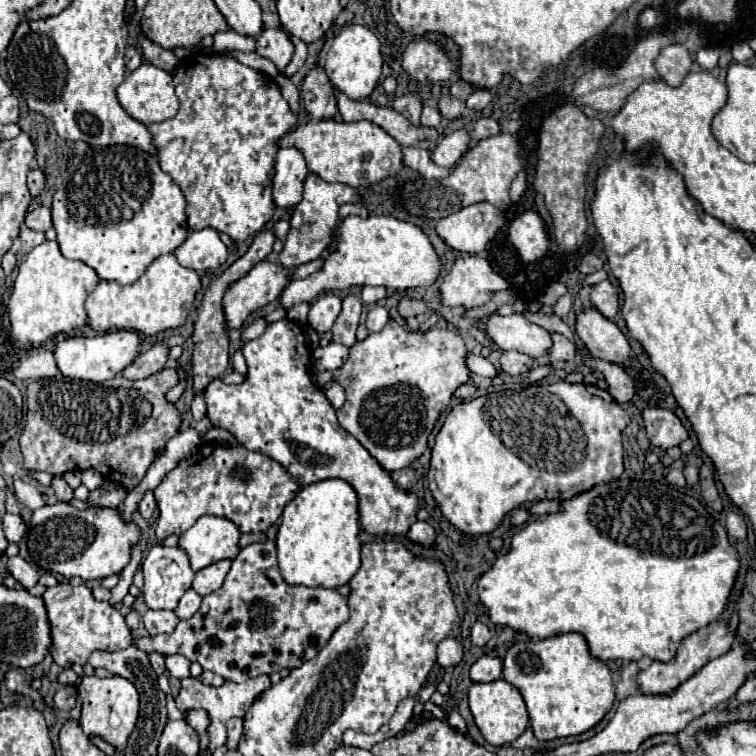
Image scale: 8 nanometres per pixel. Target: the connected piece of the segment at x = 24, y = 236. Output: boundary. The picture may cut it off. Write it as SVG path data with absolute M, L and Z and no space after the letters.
M22 226L20 228L20 244L22 244L22 254L28 254L34 246L38 246L38 244L42 244L46 238L44 238L44 234L42 232L34 232L34 230L30 230L30 228L26 228L26 226Z

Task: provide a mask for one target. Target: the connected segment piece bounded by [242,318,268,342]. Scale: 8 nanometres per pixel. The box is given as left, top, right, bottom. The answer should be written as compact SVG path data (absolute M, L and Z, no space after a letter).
M258 318L258 320L254 320L246 330L244 330L244 334L242 334L242 340L244 342L248 342L248 340L252 340L252 338L256 338L256 336L260 336L260 332L264 332L264 328L266 328L268 324L266 324L266 320L264 318Z

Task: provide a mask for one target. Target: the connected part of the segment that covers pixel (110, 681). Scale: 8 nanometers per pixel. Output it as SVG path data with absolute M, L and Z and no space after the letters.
M84 676L78 686L78 694L82 698L82 716L80 716L82 730L88 736L100 736L102 740L106 740L108 744L112 744L116 750L122 752L138 720L138 692L134 684L122 676L112 678Z

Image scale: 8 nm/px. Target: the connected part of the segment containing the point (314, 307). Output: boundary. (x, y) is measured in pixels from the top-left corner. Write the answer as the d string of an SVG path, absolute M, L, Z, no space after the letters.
M322 294L310 304L310 314L308 314L308 324L318 332L324 334L332 328L336 316L340 314L340 296L336 294Z

